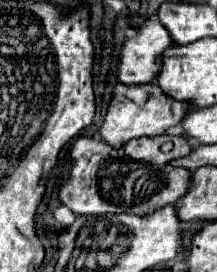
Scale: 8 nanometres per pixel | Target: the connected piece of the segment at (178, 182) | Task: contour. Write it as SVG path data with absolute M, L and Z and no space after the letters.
M185 135L131 139L117 149L95 137L79 137L71 147L71 173L67 181L61 183L59 199L75 215L147 215L173 205L191 189L191 171L171 165L173 159L191 151L193 147Z

